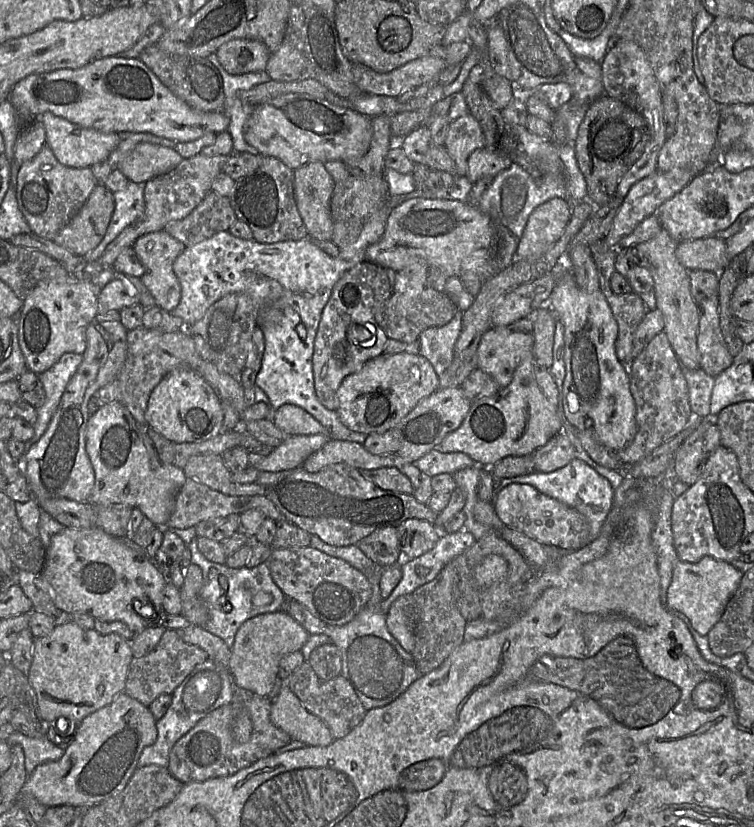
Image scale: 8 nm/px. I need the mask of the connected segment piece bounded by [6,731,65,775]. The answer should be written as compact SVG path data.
M16 731L6 741L10 747L21 745L25 756L25 769L29 775L38 765L57 761L65 753L64 748L54 744L46 735L35 738Z

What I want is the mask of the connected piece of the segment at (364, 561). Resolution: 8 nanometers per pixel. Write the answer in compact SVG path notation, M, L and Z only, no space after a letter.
M311 535L310 547L348 562L365 575L369 572L373 573L374 575L378 575L378 572L383 570L383 567L377 565L370 558L368 558L360 550L358 545L335 546L326 543L316 535Z

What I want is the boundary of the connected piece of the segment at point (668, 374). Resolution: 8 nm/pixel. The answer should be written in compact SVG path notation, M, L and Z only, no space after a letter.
M665 331L654 336L628 368L630 390L636 406L637 432L626 447L616 451L625 465L634 464L648 456L655 448L682 431L694 417L684 368Z

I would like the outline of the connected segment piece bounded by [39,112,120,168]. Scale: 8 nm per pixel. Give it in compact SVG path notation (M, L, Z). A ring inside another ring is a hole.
M45 112L39 116L46 132L46 144L56 159L63 165L72 168L88 168L93 164L108 159L111 152L120 142L118 133L106 133L74 124L65 118Z

